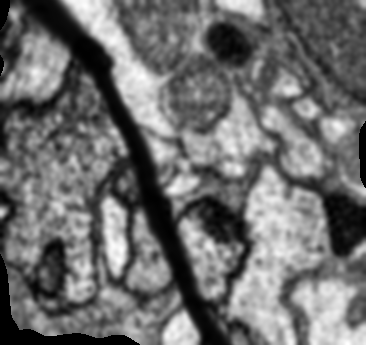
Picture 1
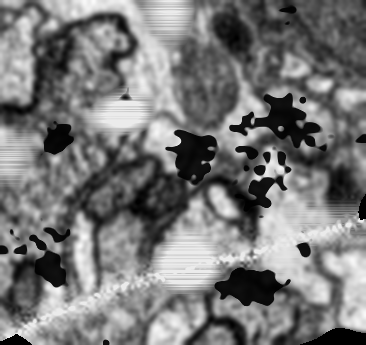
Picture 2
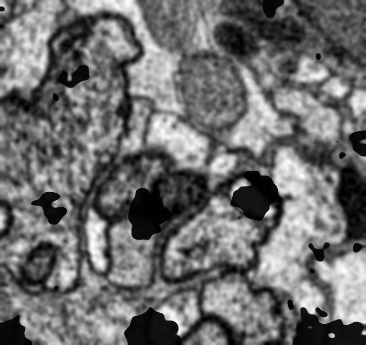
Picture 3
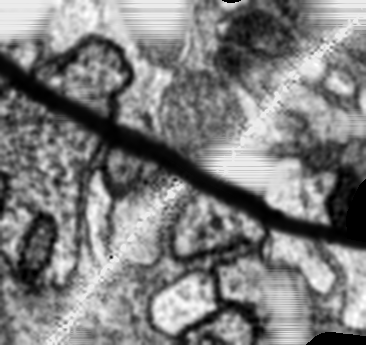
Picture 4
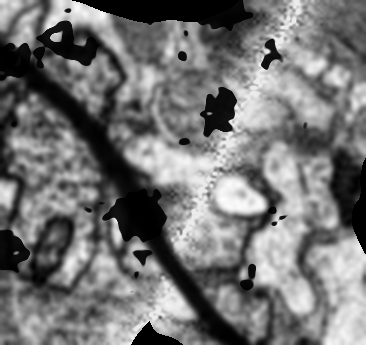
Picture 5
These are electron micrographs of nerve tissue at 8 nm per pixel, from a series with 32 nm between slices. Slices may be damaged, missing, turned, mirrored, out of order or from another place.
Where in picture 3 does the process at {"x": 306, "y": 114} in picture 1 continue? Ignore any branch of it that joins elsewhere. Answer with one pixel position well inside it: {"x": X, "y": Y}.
{"x": 337, "y": 88}

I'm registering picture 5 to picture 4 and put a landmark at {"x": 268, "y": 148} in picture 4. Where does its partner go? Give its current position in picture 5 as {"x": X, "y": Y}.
{"x": 262, "y": 134}

